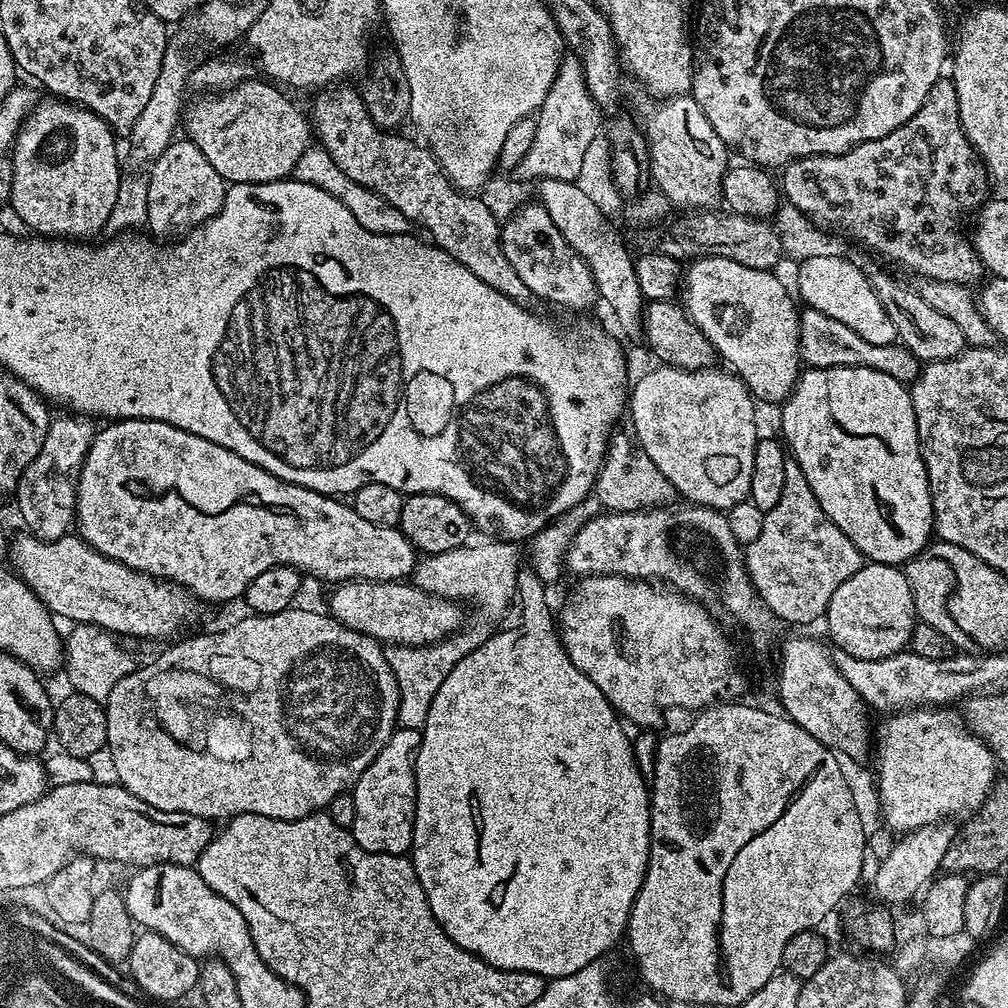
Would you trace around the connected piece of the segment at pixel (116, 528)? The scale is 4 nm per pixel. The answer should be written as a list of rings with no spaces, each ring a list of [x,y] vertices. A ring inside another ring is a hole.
[[[117,420],[105,423],[103,427],[97,431],[96,437],[92,440],[76,487],[75,523],[78,525],[80,539],[85,540],[94,550],[98,550],[98,554],[106,554],[106,558],[114,558],[114,562],[122,562],[142,574],[157,576],[160,580],[166,580],[170,584],[185,588],[186,591],[192,593],[197,601],[239,601],[243,597],[244,591],[250,586],[250,582],[254,582],[254,578],[258,578],[258,574],[262,574],[274,566],[290,566],[298,569],[302,574],[308,575],[309,572],[310,575],[317,576],[320,580],[332,580],[331,582],[346,580],[403,581],[416,571],[418,563],[416,547],[400,533],[399,527],[387,528],[365,522],[353,510],[351,503],[344,501],[343,504],[340,501],[343,499],[337,498],[335,495],[315,492],[309,488],[291,484],[289,480],[280,480],[276,476],[271,476],[265,468],[246,462],[238,454],[234,454],[206,438],[198,438],[198,434],[178,430],[161,420]]]

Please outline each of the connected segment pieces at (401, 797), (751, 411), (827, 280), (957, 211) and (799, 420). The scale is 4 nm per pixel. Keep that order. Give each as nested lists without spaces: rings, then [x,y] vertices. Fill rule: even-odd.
[[[397,727],[390,742],[378,750],[374,762],[366,766],[362,778],[351,789],[354,822],[350,831],[362,850],[402,856],[411,849],[416,813],[416,751],[421,735],[419,728]]]
[[[656,366],[630,388],[630,416],[635,439],[644,447],[643,455],[676,487],[685,501],[696,506],[727,510],[738,502],[748,499],[750,478],[754,470],[756,433],[756,407],[754,399],[744,381],[731,371],[719,372],[719,367],[703,368],[691,372],[686,368]]]
[[[843,255],[828,257],[808,257],[799,261],[796,272],[796,288],[800,291],[799,299],[807,307],[822,310],[822,314],[830,314],[830,318],[838,318],[854,334],[866,338],[874,346],[886,346],[897,343],[894,322],[890,322],[890,314],[882,310],[882,302],[878,302],[878,294],[872,289],[872,281],[856,264],[844,260]]]
[[[951,79],[937,80],[914,118],[881,140],[856,144],[849,152],[841,152],[839,156],[797,156],[783,165],[782,172],[783,199],[807,216],[812,224],[821,230],[853,236],[862,247],[913,272],[913,277],[968,286],[971,280],[985,275],[984,263],[976,257],[971,239],[956,229],[956,219],[963,212],[971,213],[985,203],[984,191],[989,181],[976,151],[960,126],[958,96]]]
[[[814,368],[801,371],[796,379],[796,387],[792,389],[787,400],[783,401],[780,412],[780,432],[783,443],[790,453],[791,459],[802,466],[802,474],[806,474],[806,482],[810,482],[810,490],[814,490],[814,498],[818,498],[818,506],[858,546],[858,550],[873,564],[894,564],[903,566],[913,560],[923,548],[928,547],[934,536],[934,517],[932,515],[931,490],[928,485],[927,470],[920,451],[918,426],[915,424],[914,404],[909,389],[901,380],[890,378],[890,374],[882,374],[869,368]]]

